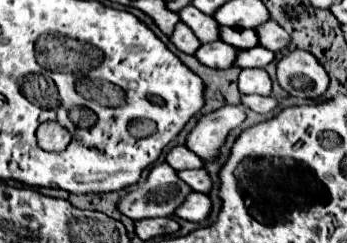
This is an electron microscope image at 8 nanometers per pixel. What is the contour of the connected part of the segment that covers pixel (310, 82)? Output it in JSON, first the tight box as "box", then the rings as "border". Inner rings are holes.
{"box":[277,49,329,99],"border":[[[301,49],[287,51],[277,61],[277,81],[289,95],[299,99],[317,99],[329,87],[325,69],[309,51]]]}

